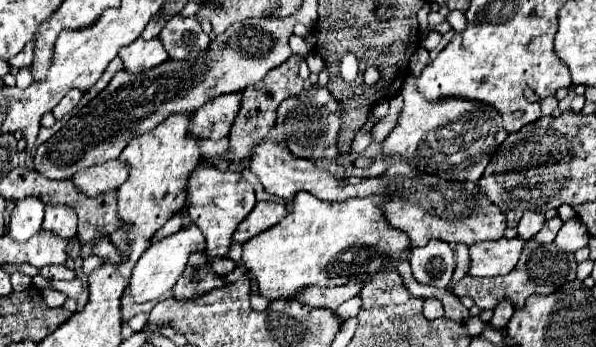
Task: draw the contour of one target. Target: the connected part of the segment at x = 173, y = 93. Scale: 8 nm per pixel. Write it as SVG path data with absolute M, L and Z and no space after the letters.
M297 16L249 18L231 24L223 34L215 36L209 50L191 64L165 60L141 74L117 72L97 98L71 116L55 136L37 148L35 170L51 180L69 180L79 170L119 158L129 140L159 126L167 116L193 114L217 96L241 92L259 82L269 70L281 66L289 58L289 36L293 34L295 22Z

